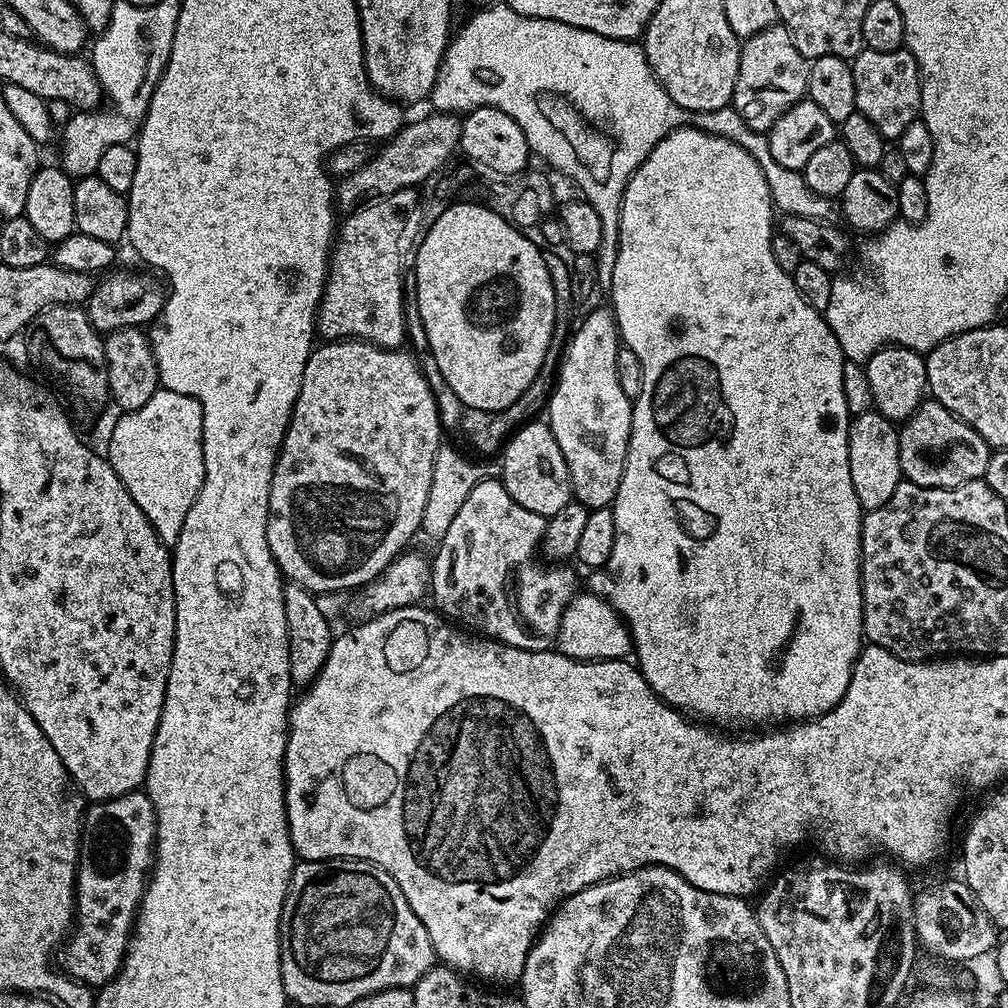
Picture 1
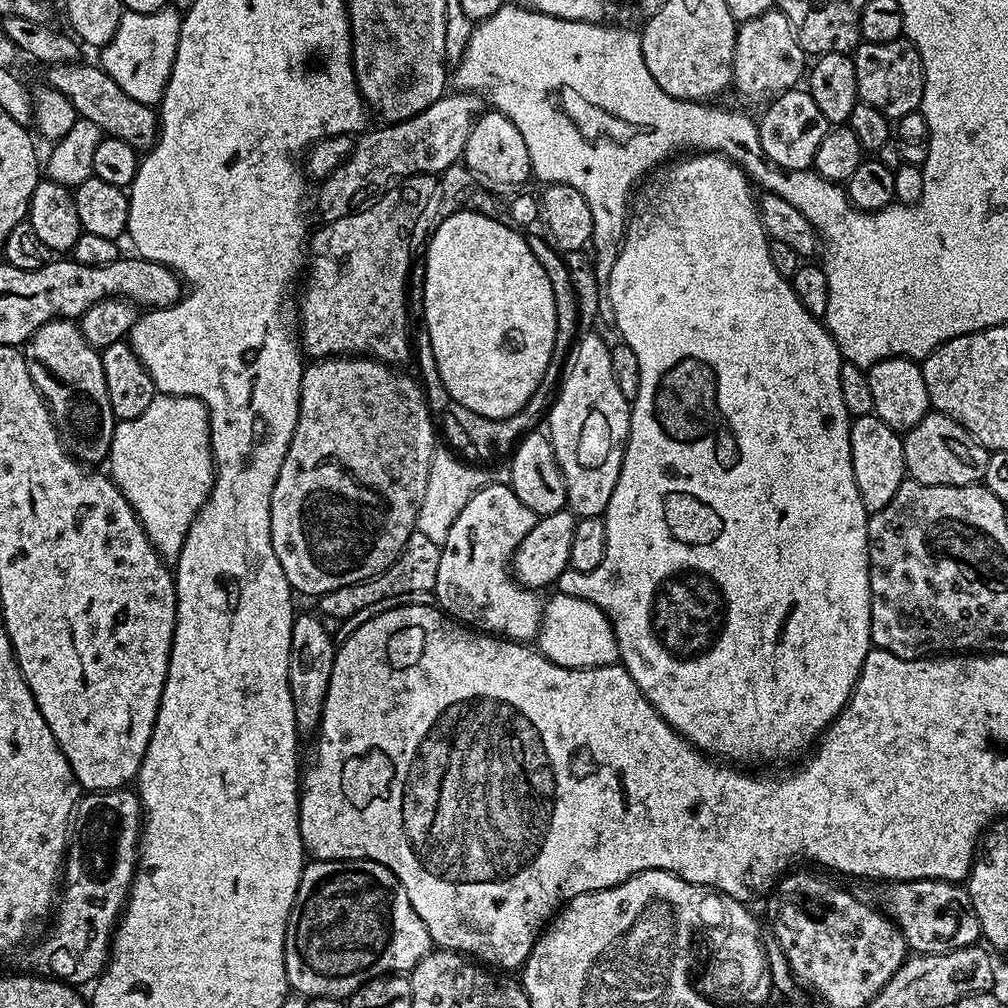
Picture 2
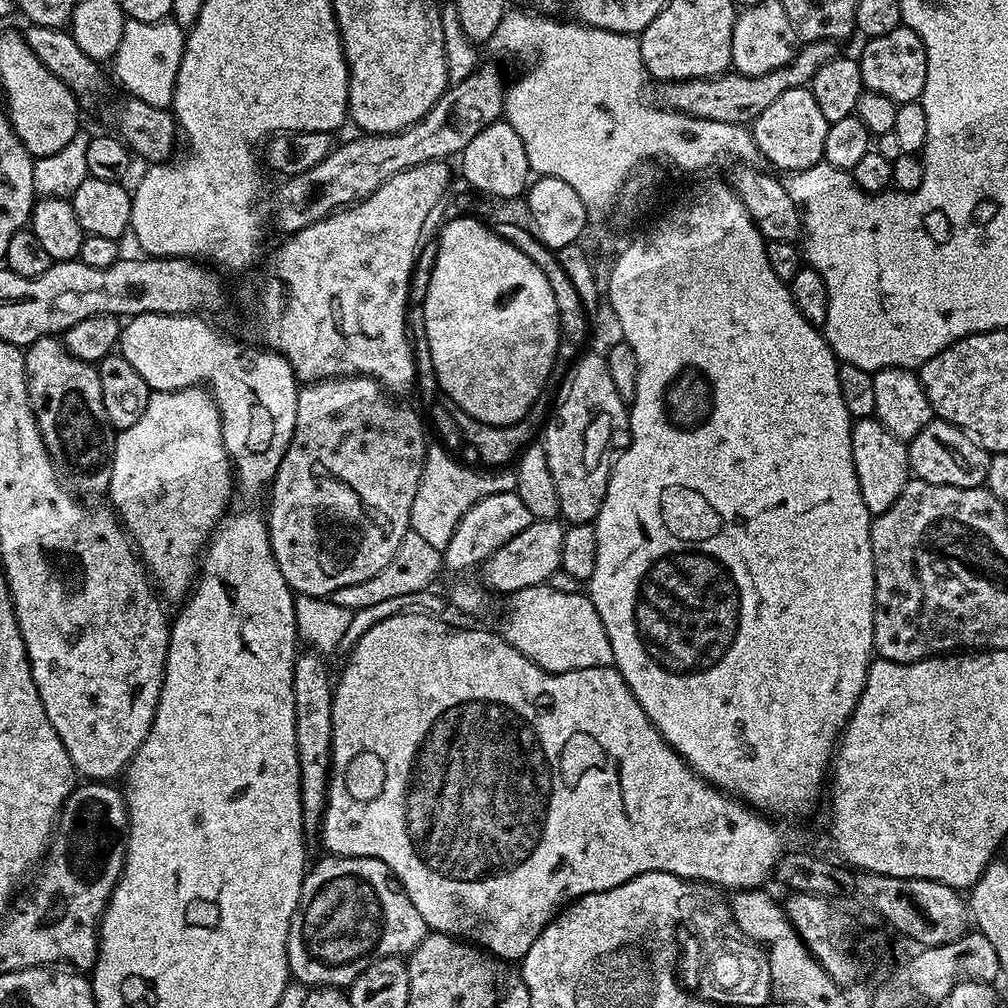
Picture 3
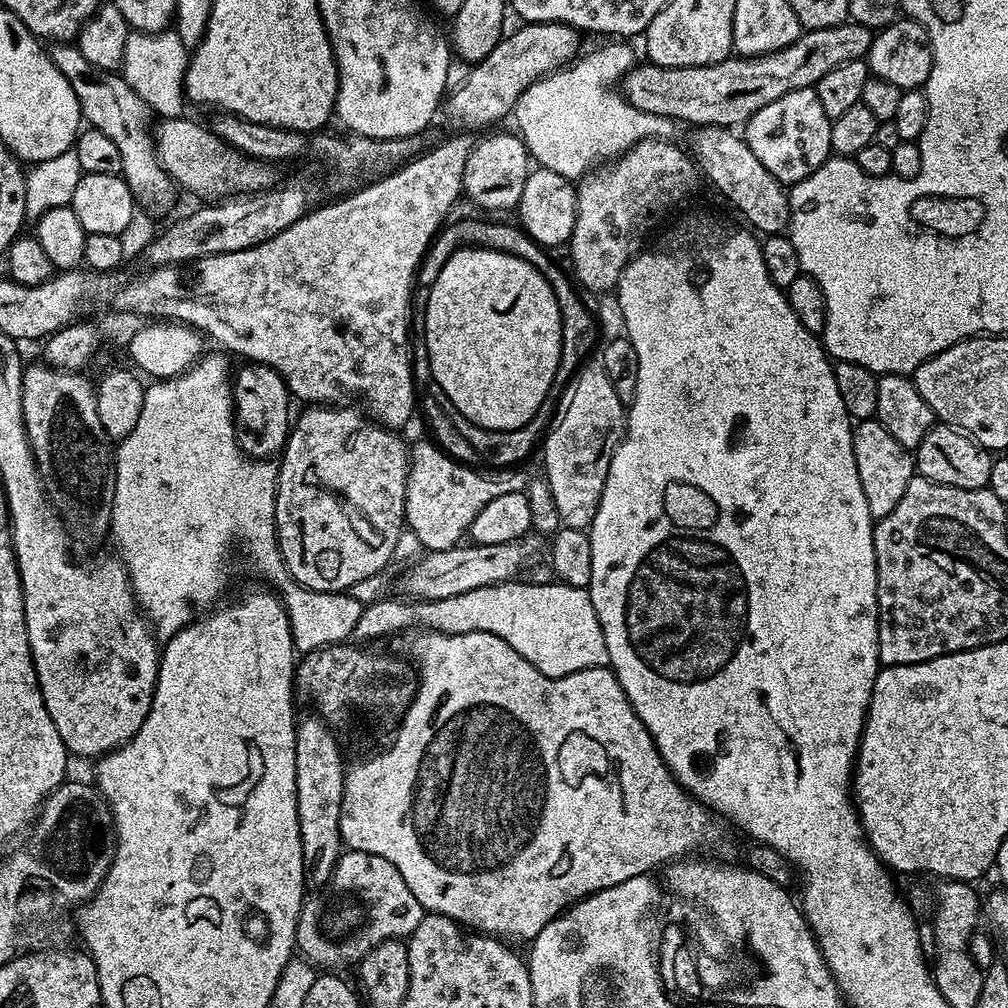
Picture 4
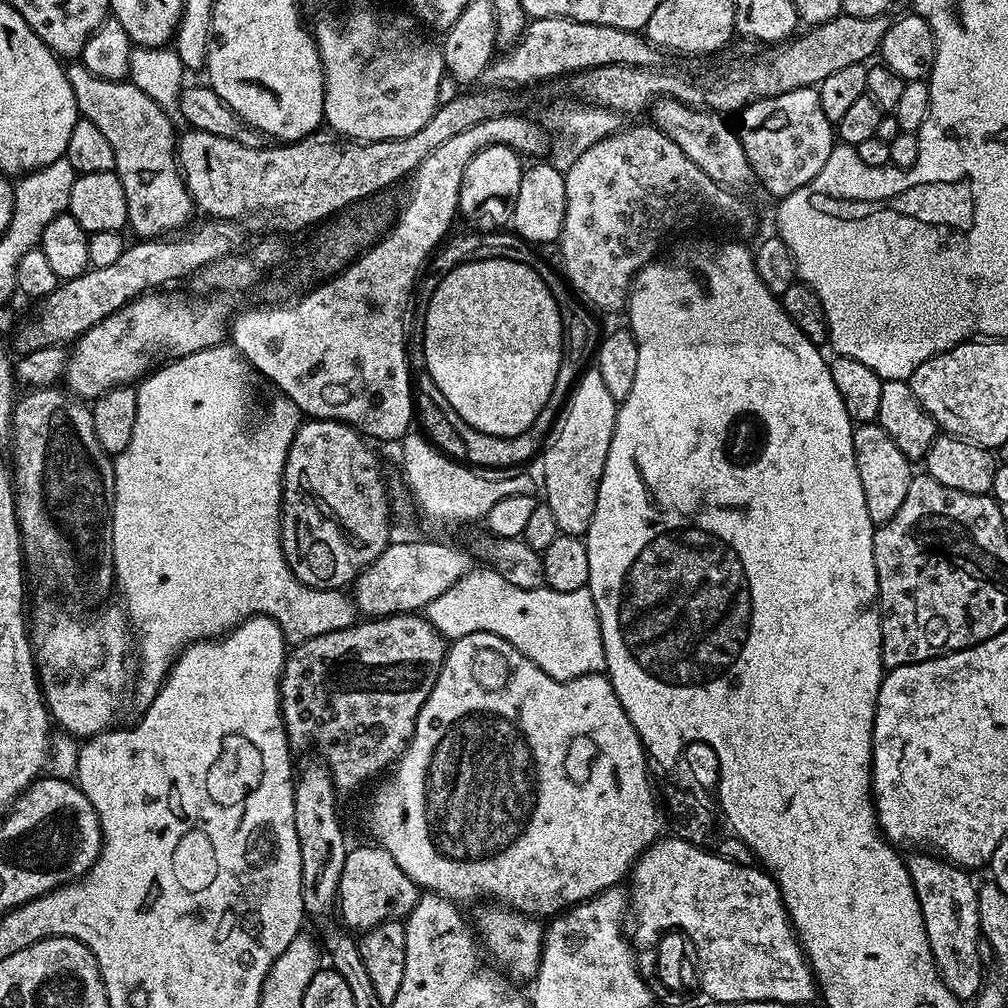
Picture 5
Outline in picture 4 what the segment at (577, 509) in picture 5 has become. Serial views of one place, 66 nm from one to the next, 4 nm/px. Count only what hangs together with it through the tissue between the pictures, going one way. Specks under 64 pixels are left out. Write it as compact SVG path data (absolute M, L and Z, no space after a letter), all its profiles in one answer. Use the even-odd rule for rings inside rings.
M603 363L587 364L577 371L570 385L568 405L564 413L563 408L559 413L560 421L558 416L542 440L542 476L550 486L554 506L558 506L561 525L585 530L592 527L594 514L598 514L598 502L606 486L610 458L616 453L626 431L626 406L618 394L614 394L614 386L610 386Z

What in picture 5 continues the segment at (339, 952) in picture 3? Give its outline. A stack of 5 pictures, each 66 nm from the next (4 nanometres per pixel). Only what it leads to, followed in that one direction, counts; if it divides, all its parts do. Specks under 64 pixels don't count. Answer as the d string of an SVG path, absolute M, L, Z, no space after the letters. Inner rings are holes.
M353 847L342 866L336 904L338 916L340 912L341 918L345 920L343 923L349 929L367 930L388 920L407 918L418 899L418 886L404 873L402 866L394 862L394 858L385 848L371 847Z

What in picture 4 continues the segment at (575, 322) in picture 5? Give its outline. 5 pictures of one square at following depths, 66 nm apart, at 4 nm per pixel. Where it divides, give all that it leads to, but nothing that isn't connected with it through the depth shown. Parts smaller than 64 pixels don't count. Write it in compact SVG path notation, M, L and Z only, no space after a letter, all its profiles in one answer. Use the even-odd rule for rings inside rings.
M454 220L445 223L444 227L436 233L431 244L425 250L420 264L428 264L428 260L444 260L445 262L450 262L450 258L454 253L459 248L465 246L489 248L490 250L505 252L506 254L517 256L526 262L530 262L530 266L537 268L546 278L546 282L550 282L550 290L554 290L555 299L560 296L560 288L568 288L568 292L571 292L575 288L571 277L566 276L565 272L548 257L551 256L549 249L542 247L538 242L534 242L534 238L530 238L530 234L524 231L519 223L499 224L496 220Z

